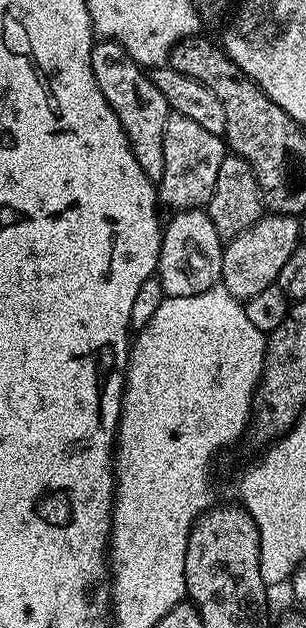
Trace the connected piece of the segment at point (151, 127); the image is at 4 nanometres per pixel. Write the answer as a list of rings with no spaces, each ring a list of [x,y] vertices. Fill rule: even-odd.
[[[98,38],[91,49],[91,73],[95,73],[95,81],[99,85],[99,93],[111,105],[115,117],[119,117],[119,125],[129,138],[131,153],[135,153],[135,161],[139,161],[139,169],[147,173],[147,177],[155,185],[163,177],[163,133],[167,129],[167,117],[171,114],[167,105],[167,97],[159,93],[159,85],[114,39]]]

